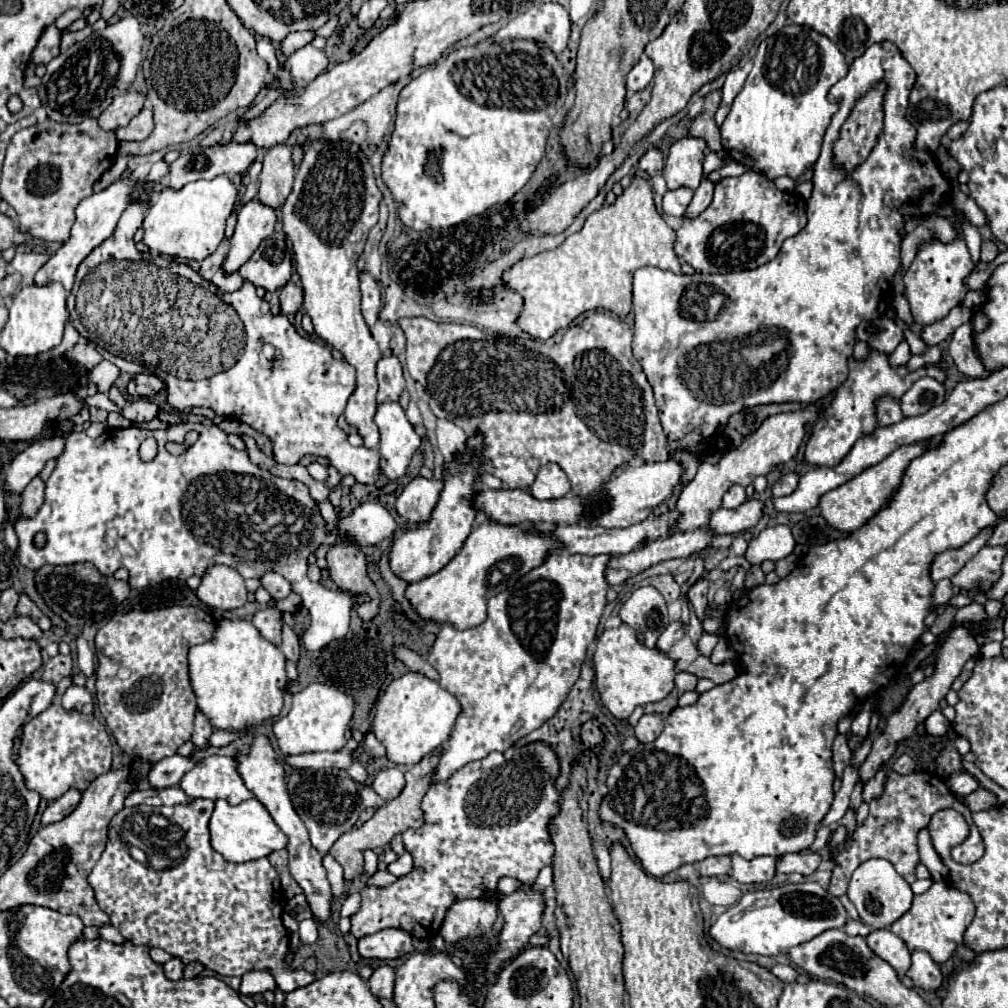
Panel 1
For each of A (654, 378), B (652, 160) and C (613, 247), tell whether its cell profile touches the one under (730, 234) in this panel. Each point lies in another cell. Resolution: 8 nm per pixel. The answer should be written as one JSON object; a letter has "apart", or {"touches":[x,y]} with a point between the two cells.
{"A":{"touches":[770,259]},"B":"apart","C":{"touches":[674,248]}}

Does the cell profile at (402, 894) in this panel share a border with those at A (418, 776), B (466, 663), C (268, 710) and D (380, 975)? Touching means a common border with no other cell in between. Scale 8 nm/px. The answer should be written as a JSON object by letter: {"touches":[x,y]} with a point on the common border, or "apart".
{"A":{"touches":[421,811]},"B":{"touches":[473,762]},"C":"apart","D":"apart"}

